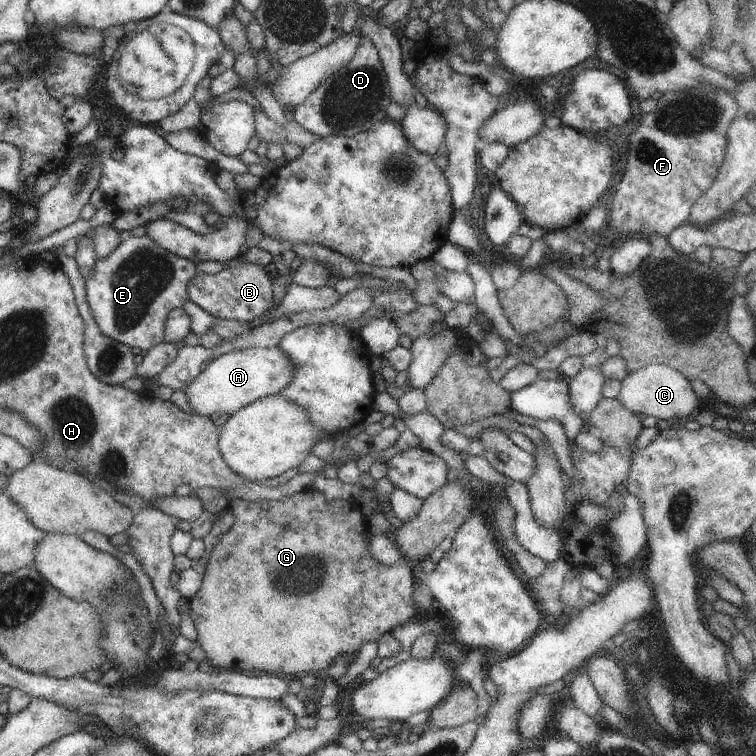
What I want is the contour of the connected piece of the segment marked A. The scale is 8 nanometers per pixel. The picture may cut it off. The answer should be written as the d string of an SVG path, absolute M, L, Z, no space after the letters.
M278 346L251 347L212 360L182 391L195 415L211 417L225 413L230 416L264 396L280 393L290 384L294 375L295 365L292 365Z

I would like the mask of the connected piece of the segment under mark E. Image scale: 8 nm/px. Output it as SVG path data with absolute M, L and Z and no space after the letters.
M131 236L121 242L111 256L97 260L92 275L85 282L86 295L90 311L99 330L109 338L128 346L139 348L143 352L163 343L164 324L168 314L188 302L187 285L198 274L197 264L167 252L155 244L148 236Z

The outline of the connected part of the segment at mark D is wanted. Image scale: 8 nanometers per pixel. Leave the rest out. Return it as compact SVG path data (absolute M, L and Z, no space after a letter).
M362 36L353 58L326 78L303 104L294 109L293 120L319 138L329 135L352 137L388 118L387 108L391 102L389 81L377 47L369 37Z

